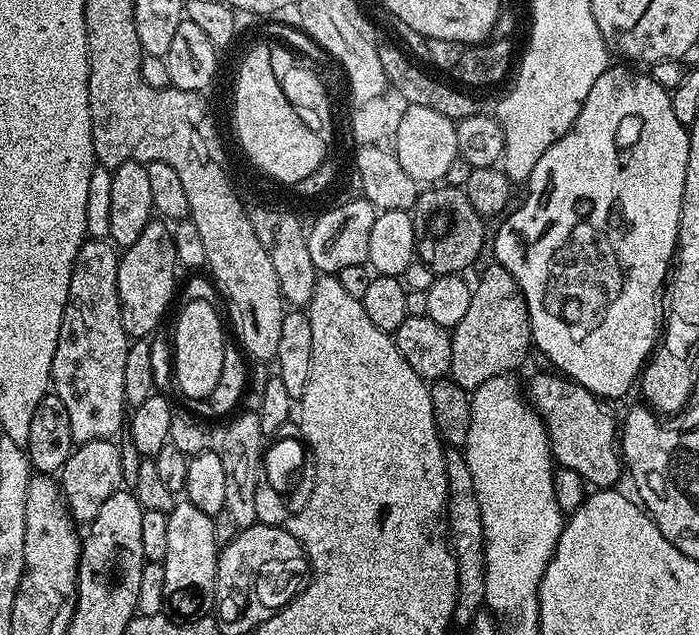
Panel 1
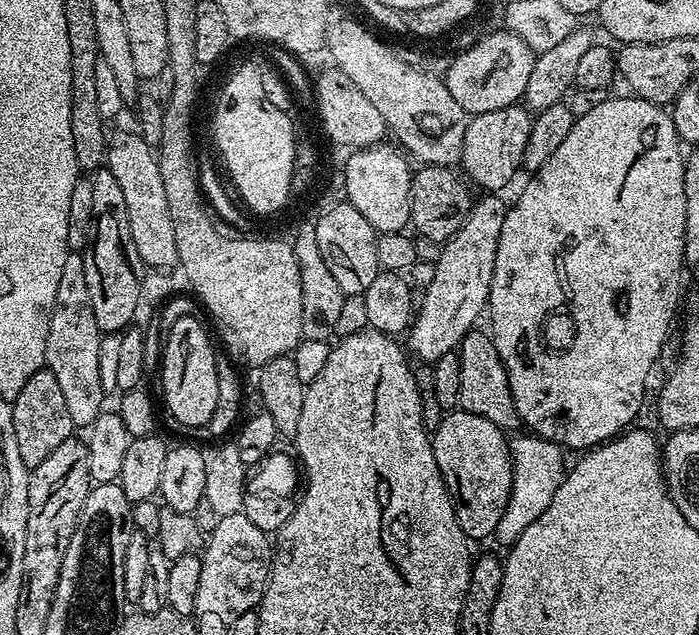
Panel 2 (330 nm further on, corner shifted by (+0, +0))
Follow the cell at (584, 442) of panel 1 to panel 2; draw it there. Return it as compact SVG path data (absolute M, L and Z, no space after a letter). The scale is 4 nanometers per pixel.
M473 330L462 338L458 349L460 369L458 370L459 407L470 414L482 415L505 430L521 427L520 415L516 412L516 403L510 390L508 375L504 364L496 353L496 343L487 331Z

